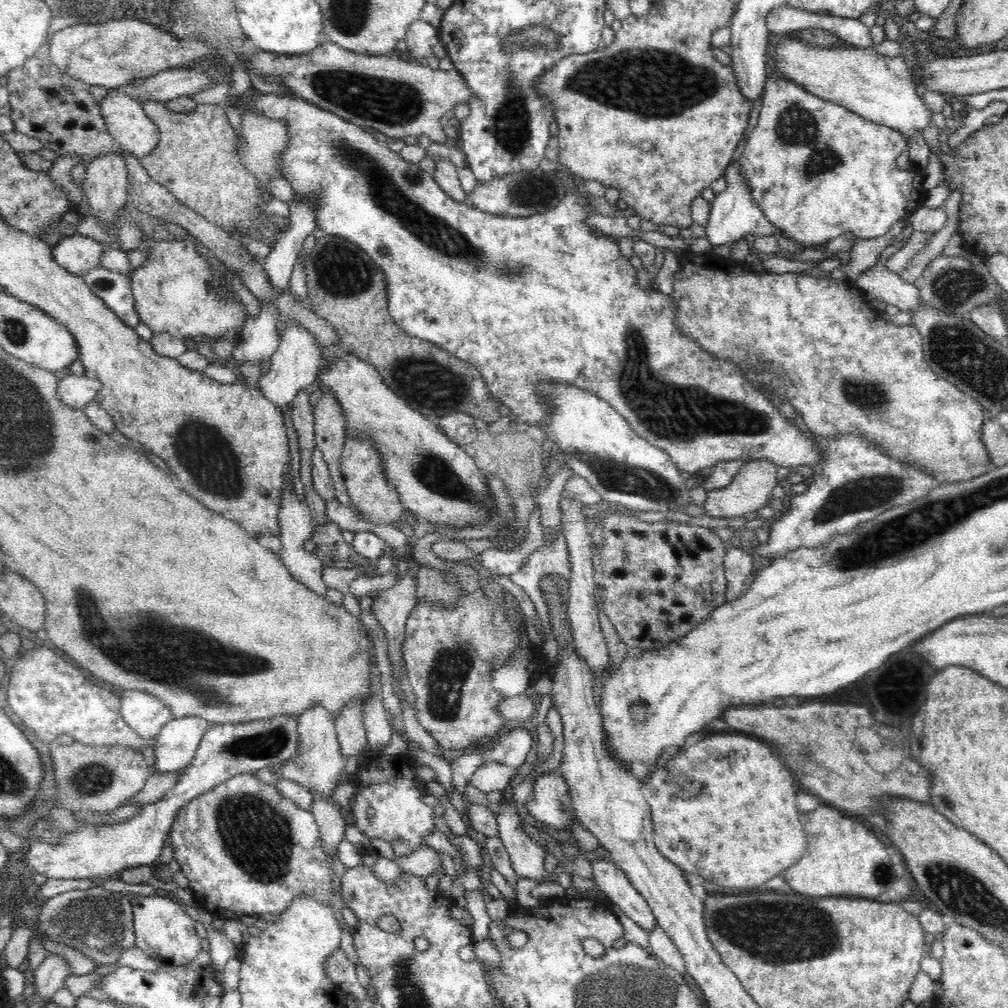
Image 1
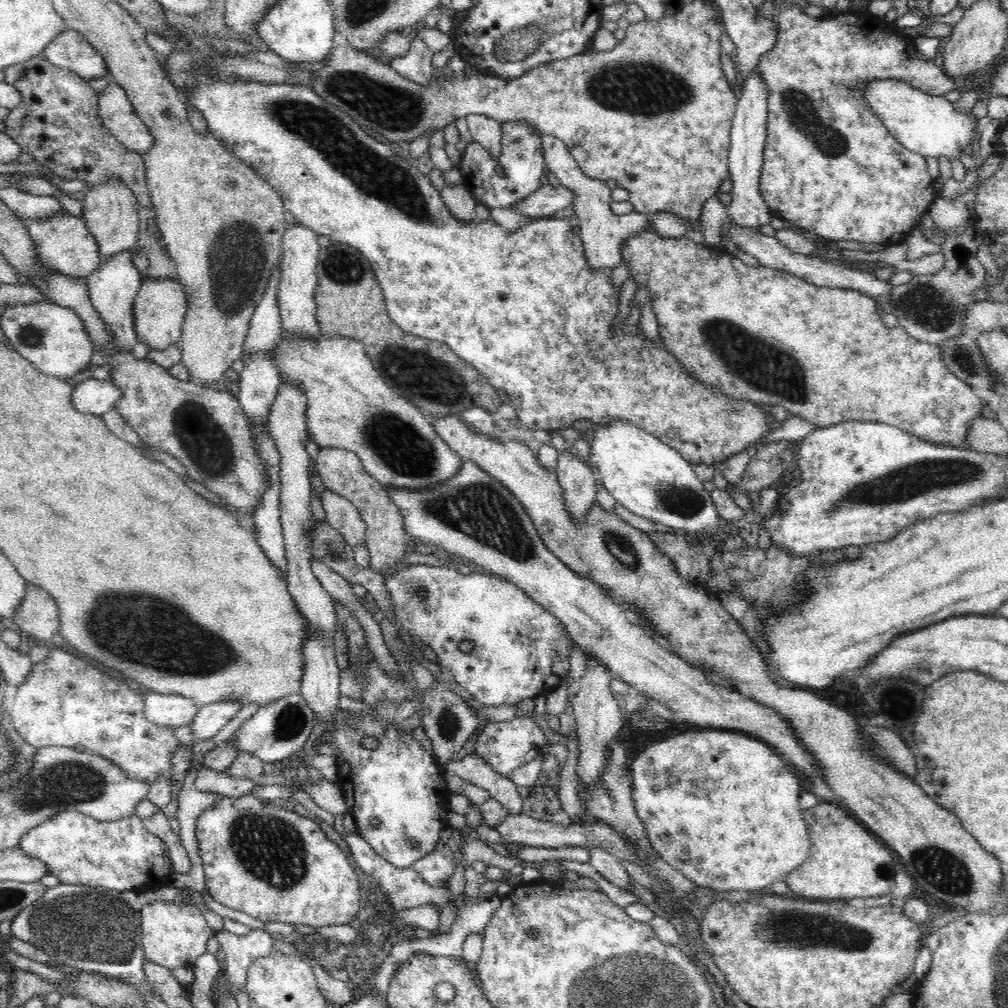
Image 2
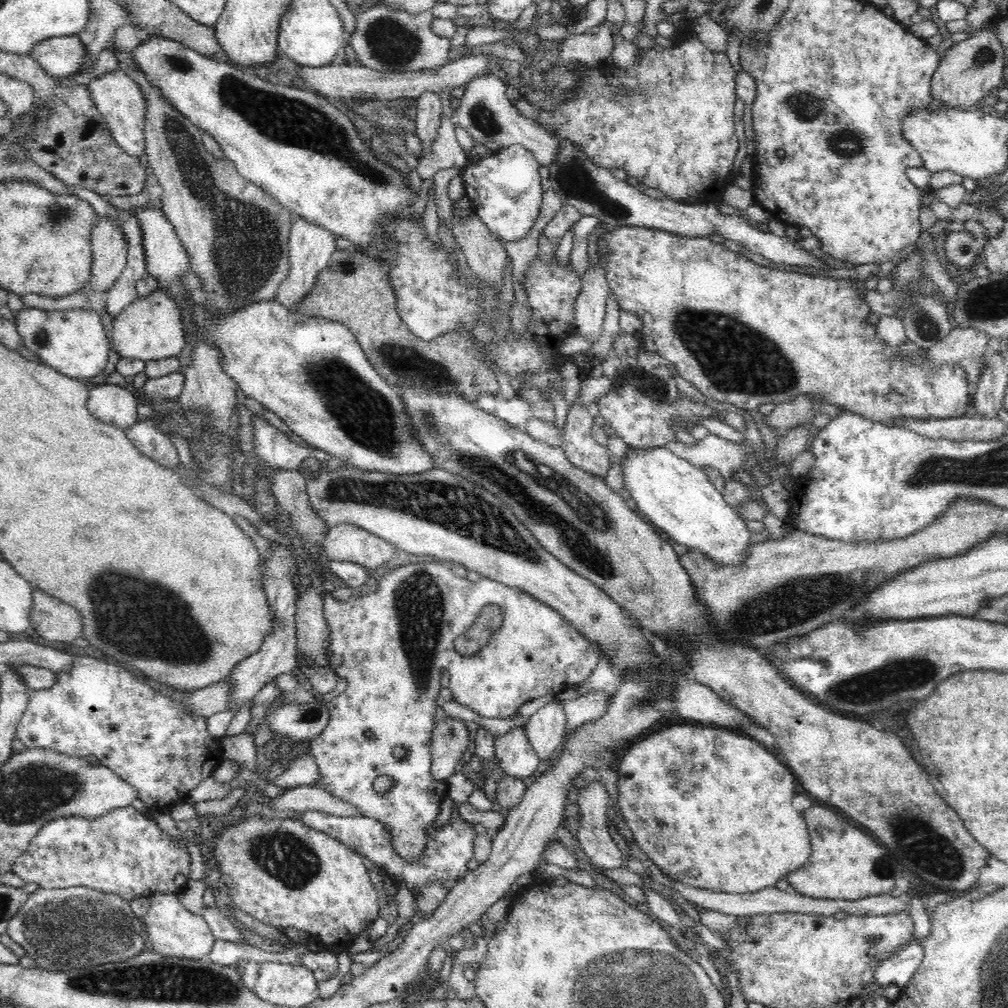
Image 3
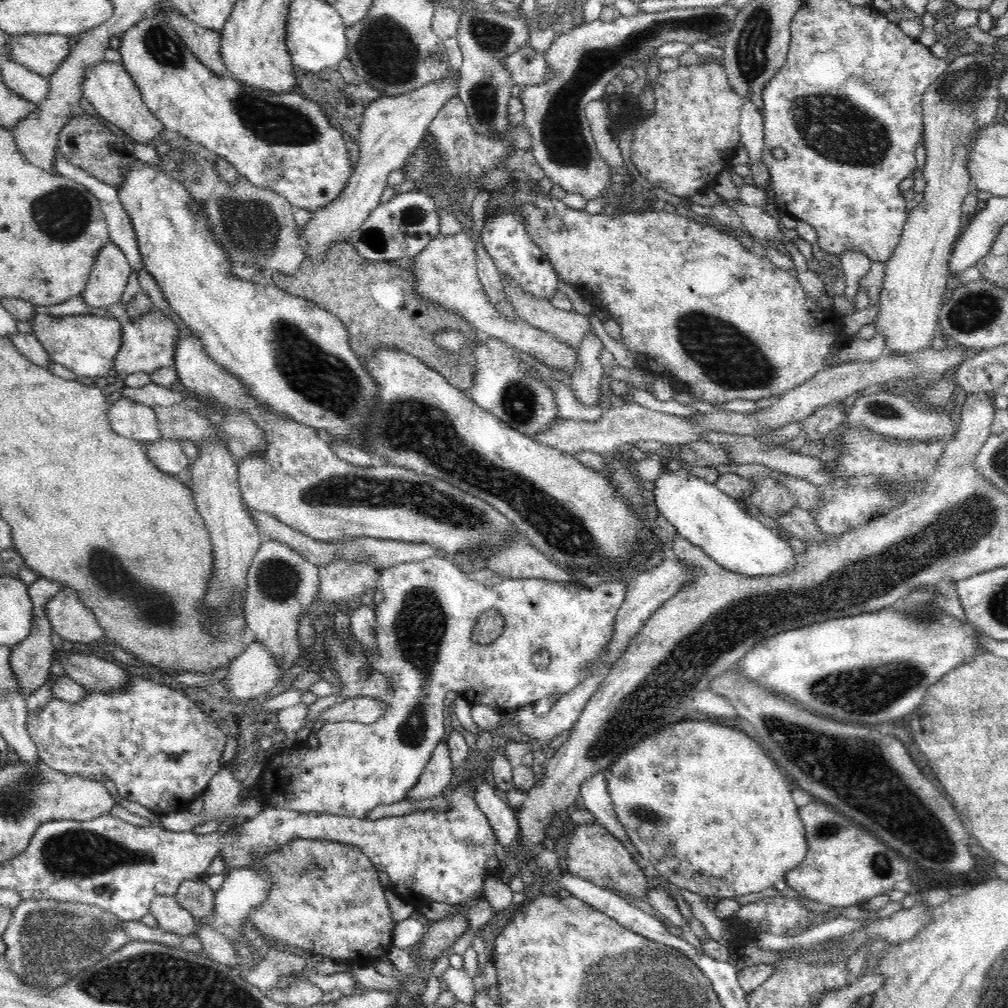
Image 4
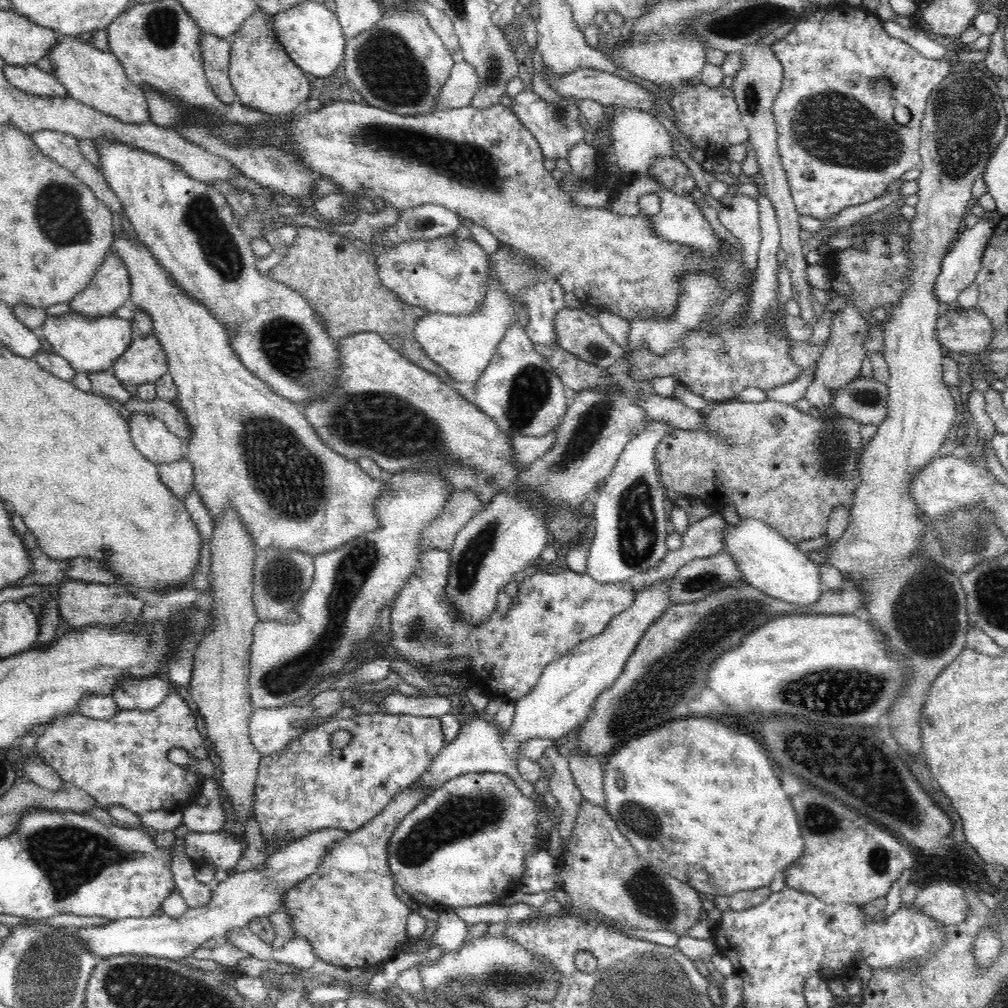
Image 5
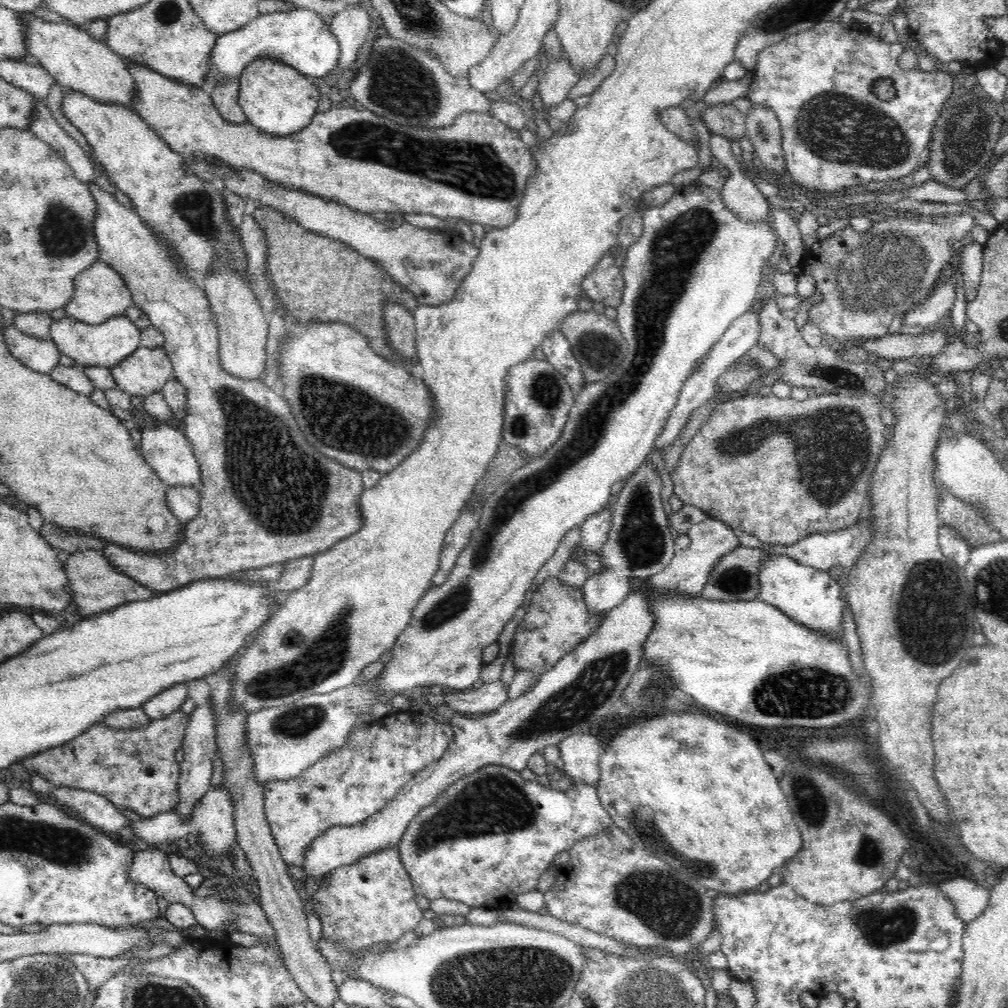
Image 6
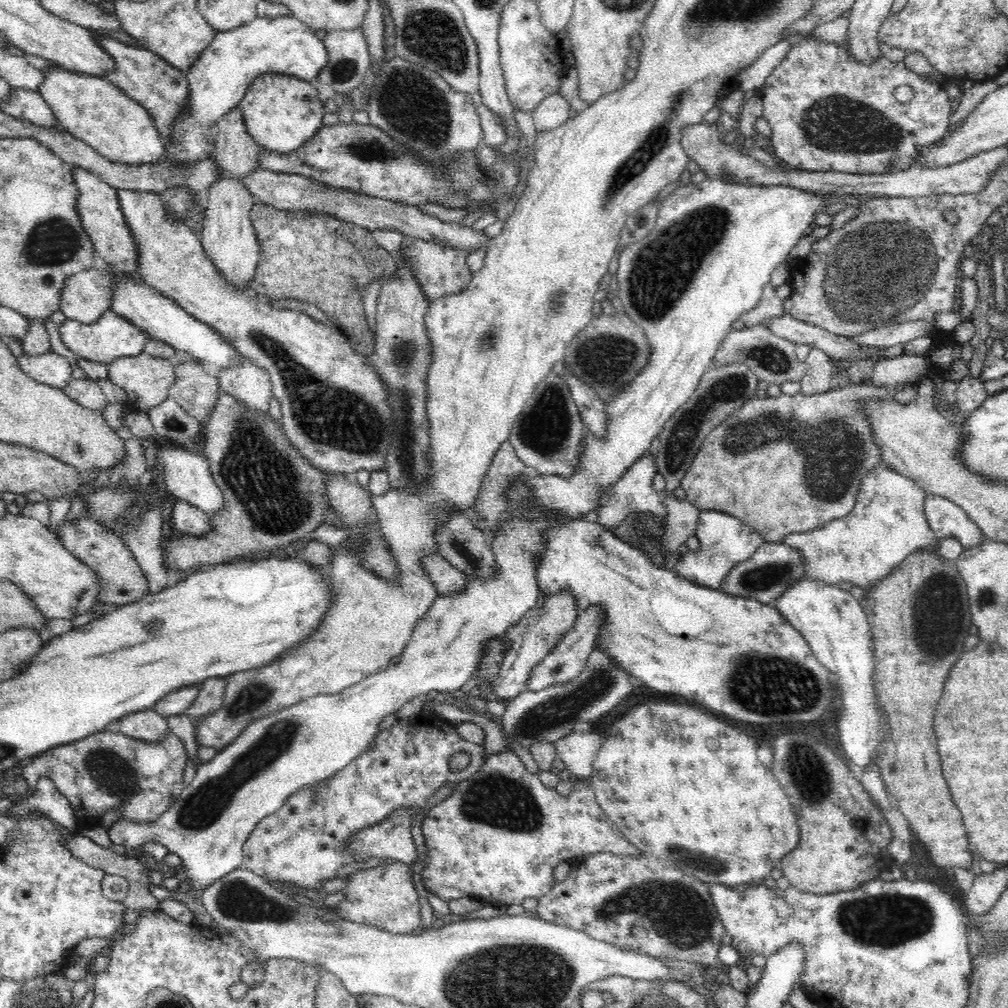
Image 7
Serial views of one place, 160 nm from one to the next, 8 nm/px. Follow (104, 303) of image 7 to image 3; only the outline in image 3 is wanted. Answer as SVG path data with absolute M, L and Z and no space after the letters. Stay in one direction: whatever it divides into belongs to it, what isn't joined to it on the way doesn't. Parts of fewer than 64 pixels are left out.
M98 214L98 224L96 228L92 230L92 272L89 278L92 290L96 292L108 292L114 282L120 278L124 266L127 262L128 254L128 241L123 230L119 228L119 222L117 218L104 218Z

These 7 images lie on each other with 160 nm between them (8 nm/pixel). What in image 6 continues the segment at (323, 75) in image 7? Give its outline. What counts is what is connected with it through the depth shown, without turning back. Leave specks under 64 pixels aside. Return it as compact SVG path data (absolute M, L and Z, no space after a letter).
M360 4L348 6L340 14L336 14L329 27L330 32L337 38L340 54L334 71L339 74L352 74L352 66L358 60L360 48L364 46L370 32L370 17Z

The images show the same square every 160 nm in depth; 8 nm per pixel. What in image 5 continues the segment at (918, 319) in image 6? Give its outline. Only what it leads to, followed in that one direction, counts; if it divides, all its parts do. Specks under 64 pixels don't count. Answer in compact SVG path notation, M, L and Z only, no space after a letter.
M1003 215L995 221L983 221L975 224L973 227L963 227L957 242L952 251L949 251L942 261L939 277L936 279L934 294L939 304L950 304L960 296L960 292L969 284L975 281L976 273L980 270L981 260L986 252L986 246L990 242L991 234L998 222L1003 221Z

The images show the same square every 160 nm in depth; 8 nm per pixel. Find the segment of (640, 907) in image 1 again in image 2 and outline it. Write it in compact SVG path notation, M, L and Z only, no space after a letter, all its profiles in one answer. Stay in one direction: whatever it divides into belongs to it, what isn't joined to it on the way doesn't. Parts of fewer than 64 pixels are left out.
M600 847L587 848L591 856L589 864L612 884L630 892L632 877L628 875L628 872L622 866L621 860L606 849Z

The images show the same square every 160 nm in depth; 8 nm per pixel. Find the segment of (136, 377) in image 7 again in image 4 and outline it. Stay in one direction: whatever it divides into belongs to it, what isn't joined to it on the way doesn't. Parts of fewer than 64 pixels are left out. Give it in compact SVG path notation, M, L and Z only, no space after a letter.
M162 311L146 313L140 320L129 320L122 326L122 346L114 358L113 370L120 374L145 372L152 374L158 368L175 366L175 344L179 337L176 323Z

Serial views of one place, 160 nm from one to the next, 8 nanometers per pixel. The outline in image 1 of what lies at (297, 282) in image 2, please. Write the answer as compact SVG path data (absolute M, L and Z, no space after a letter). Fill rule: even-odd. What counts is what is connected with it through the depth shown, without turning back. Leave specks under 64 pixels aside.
M290 319L281 330L281 340L276 352L272 354L270 370L259 380L263 395L282 413L290 410L296 394L317 380L320 360L322 360L322 349L316 337L298 321ZM291 469L289 470L287 482L289 482L289 485L281 492L277 516L279 540L281 542L281 549L278 555L296 582L304 585L308 590L316 592L320 597L327 597L327 587L323 581L323 562L315 554L310 553L311 536L315 531L312 510L306 505L306 502L304 503L298 499L298 494L296 494L294 483L292 482Z

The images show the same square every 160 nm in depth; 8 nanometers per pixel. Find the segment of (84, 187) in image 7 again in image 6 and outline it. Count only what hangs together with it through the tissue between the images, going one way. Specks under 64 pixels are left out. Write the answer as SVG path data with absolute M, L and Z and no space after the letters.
M90 182L87 184L88 189L92 193L96 201L96 214L93 220L93 233L96 236L98 244L99 260L104 264L110 265L120 276L124 279L126 286L131 290L133 304L140 308L143 314L148 316L151 324L156 327L162 335L164 335L164 349L170 357L175 379L178 380L188 393L188 400L186 400L186 418L184 420L184 432L186 438L192 442L194 447L194 457L198 459L200 465L200 481L202 481L202 490L200 490L200 512L194 520L190 520L184 525L181 530L183 539L173 548L167 551L134 551L128 547L118 545L116 543L107 544L102 548L102 553L108 557L108 561L122 571L122 573L130 576L132 579L144 586L150 588L153 592L158 594L166 594L168 591L178 590L182 586L188 586L189 582L199 581L200 579L214 578L214 577L230 577L237 571L245 571L255 568L264 568L264 566L272 566L276 563L286 563L287 561L302 558L306 555L315 555L319 552L328 550L334 546L336 542L354 534L363 525L363 516L361 513L361 494L365 489L363 485L363 478L361 471L352 470L340 464L336 460L328 458L325 454L318 452L301 433L296 419L293 417L288 401L281 395L280 388L270 389L263 382L263 379L258 380L242 380L228 374L222 366L220 366L219 357L219 328L217 327L217 319L213 313L210 301L205 293L204 280L200 278L199 274L188 272L183 268L178 268L176 261L166 246L144 224L140 219L140 215L136 213L134 208L128 209L124 207L114 195L106 190L100 188L100 184Z

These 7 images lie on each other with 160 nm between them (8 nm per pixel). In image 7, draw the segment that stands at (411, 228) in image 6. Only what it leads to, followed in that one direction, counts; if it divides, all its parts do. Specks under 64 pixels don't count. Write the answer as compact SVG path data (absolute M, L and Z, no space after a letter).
M406 238L397 257L410 263L410 269L412 269L414 277L418 279L418 285L422 287L428 300L434 301L444 296L450 296L450 294L460 294L472 282L473 274L467 263L469 254L468 251L462 251L448 245Z

